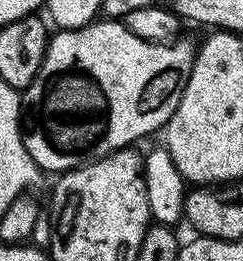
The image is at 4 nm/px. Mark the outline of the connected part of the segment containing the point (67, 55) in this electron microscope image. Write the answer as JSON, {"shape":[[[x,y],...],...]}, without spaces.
{"shape":[[[103,18],[85,25],[84,28],[57,31],[49,39],[48,49],[42,58],[42,66],[38,70],[34,82],[30,82],[30,86],[23,89],[20,105],[20,133],[30,158],[34,158],[34,162],[40,167],[41,173],[63,174],[69,172],[82,167],[83,164],[89,164],[91,160],[101,160],[103,156],[109,156],[110,153],[117,152],[119,148],[135,145],[137,143],[135,140],[140,140],[143,136],[150,135],[151,132],[157,131],[156,133],[159,133],[174,114],[174,110],[184,93],[186,82],[192,73],[192,63],[196,61],[197,49],[194,44],[192,48],[191,42],[184,39],[177,38],[170,44],[146,42],[142,38],[138,38],[138,34],[130,34],[130,30],[121,21]]]}

